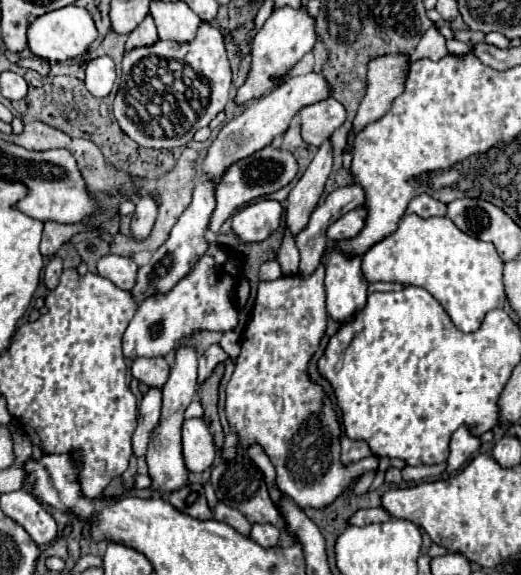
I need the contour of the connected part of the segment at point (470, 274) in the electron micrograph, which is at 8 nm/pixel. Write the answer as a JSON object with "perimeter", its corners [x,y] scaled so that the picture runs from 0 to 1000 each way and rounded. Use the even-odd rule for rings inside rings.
{"perimeter":[[[797,370],[770,381],[770,395],[724,419],[693,443],[697,478],[708,492],[754,489],[820,503],[893,579],[912,576],[935,541],[965,534],[965,454],[946,423],[889,405],[862,377],[812,381]]]}

